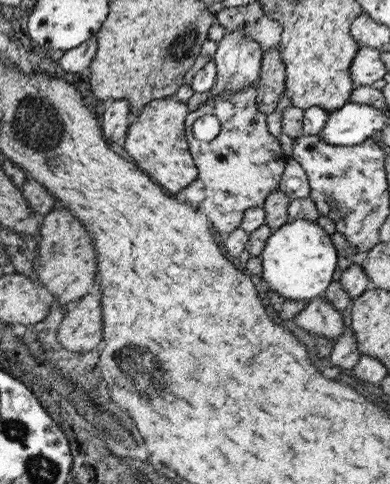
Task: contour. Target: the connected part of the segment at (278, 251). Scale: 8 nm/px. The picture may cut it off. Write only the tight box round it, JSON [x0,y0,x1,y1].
[259,219,337,302]

